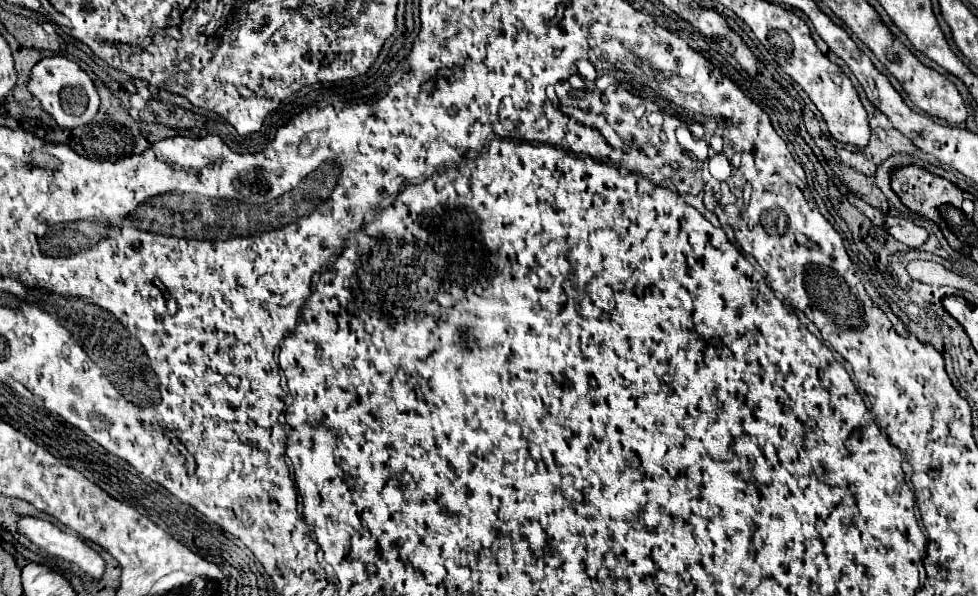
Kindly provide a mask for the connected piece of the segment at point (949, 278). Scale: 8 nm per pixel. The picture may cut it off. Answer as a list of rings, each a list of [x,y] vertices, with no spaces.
[[[913,260],[907,266],[907,272],[911,274],[913,280],[919,280],[923,284],[933,284],[933,286],[953,286],[953,272],[943,268],[941,264],[935,262],[923,262],[923,260]]]

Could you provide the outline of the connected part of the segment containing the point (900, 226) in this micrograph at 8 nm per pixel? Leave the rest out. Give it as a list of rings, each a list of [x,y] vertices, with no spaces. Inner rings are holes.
[[[883,218],[881,224],[895,240],[903,242],[909,248],[919,248],[927,242],[927,230],[917,224],[911,224],[911,220],[907,218]]]

